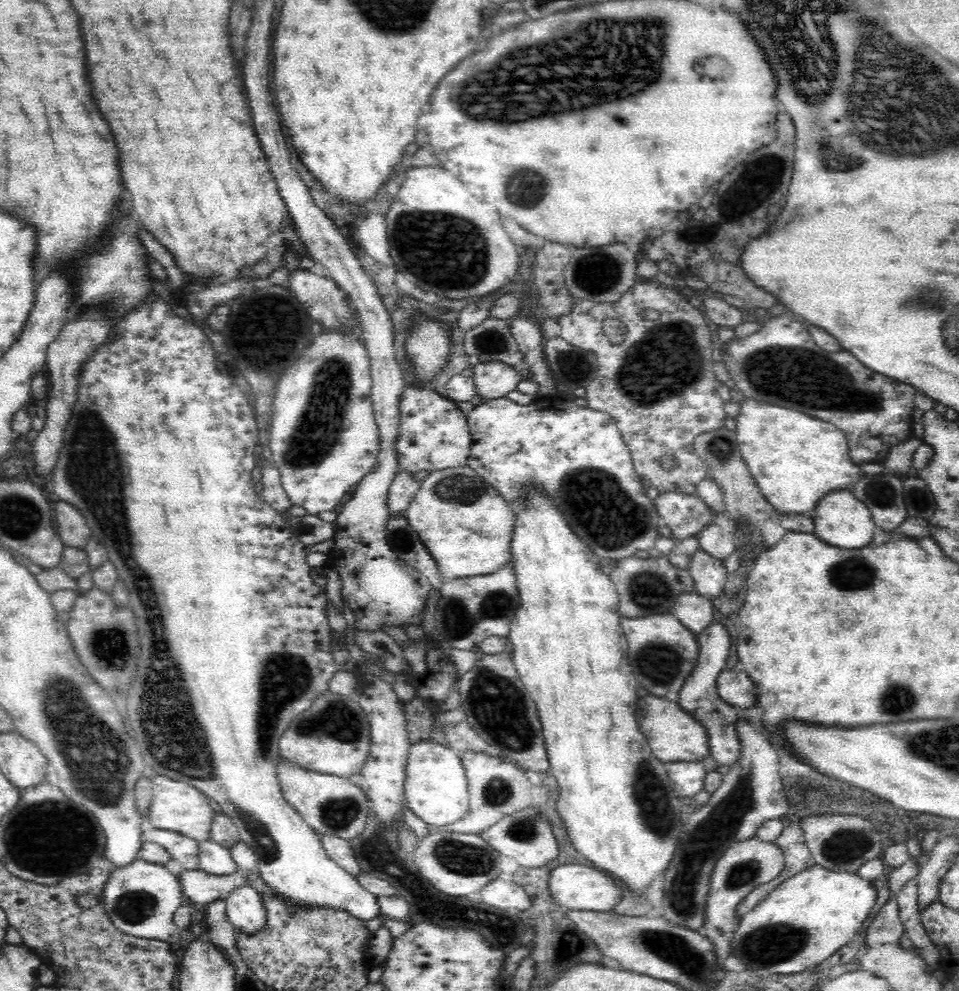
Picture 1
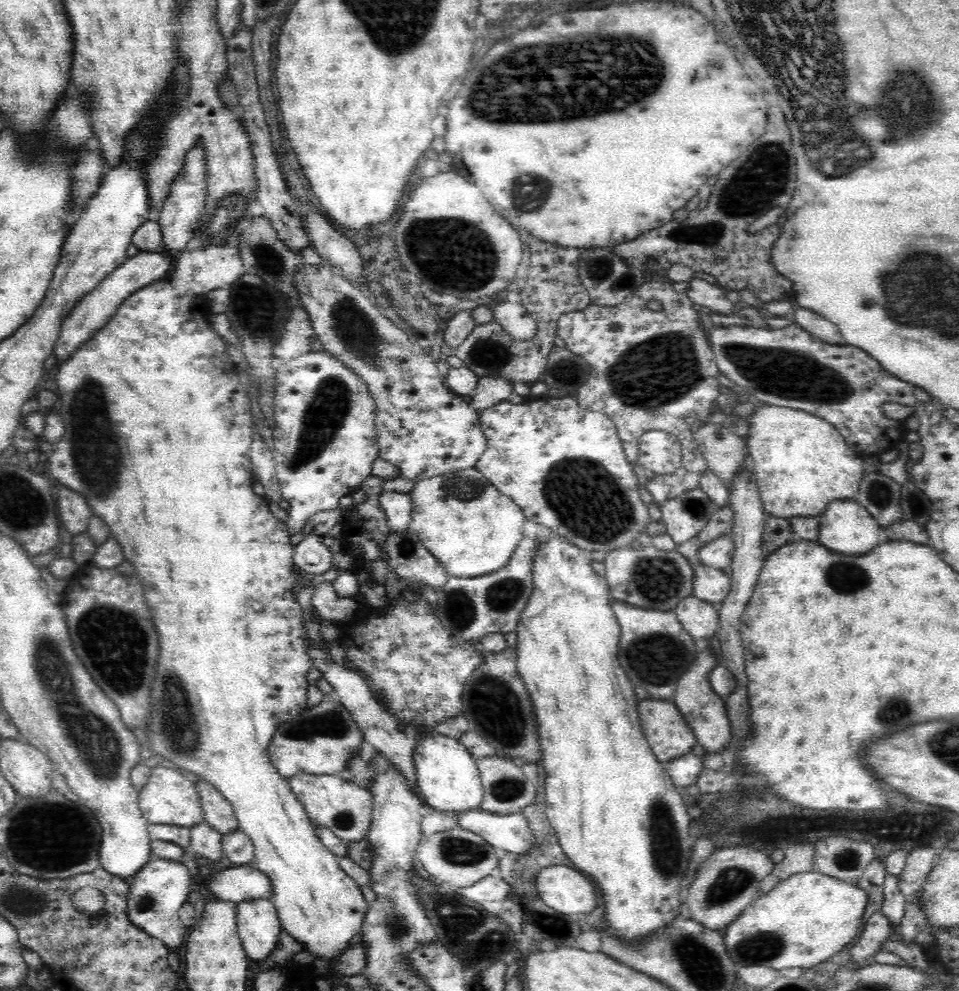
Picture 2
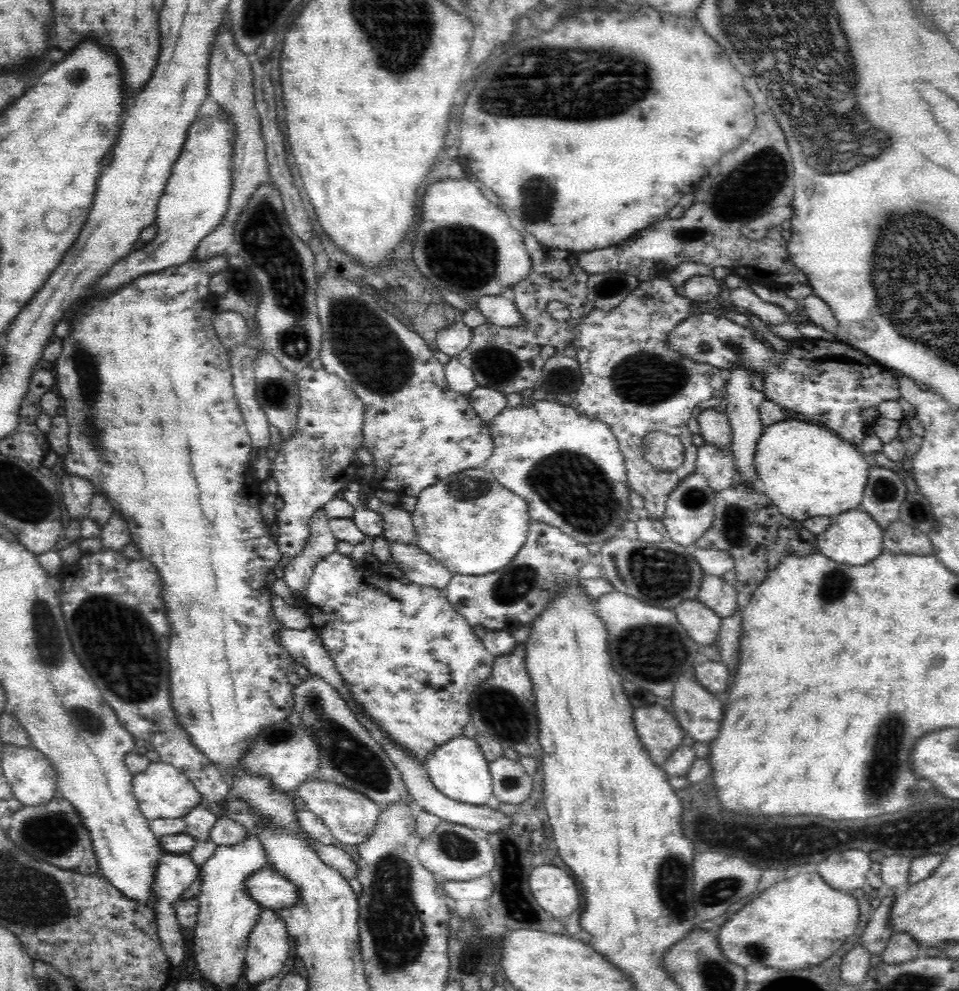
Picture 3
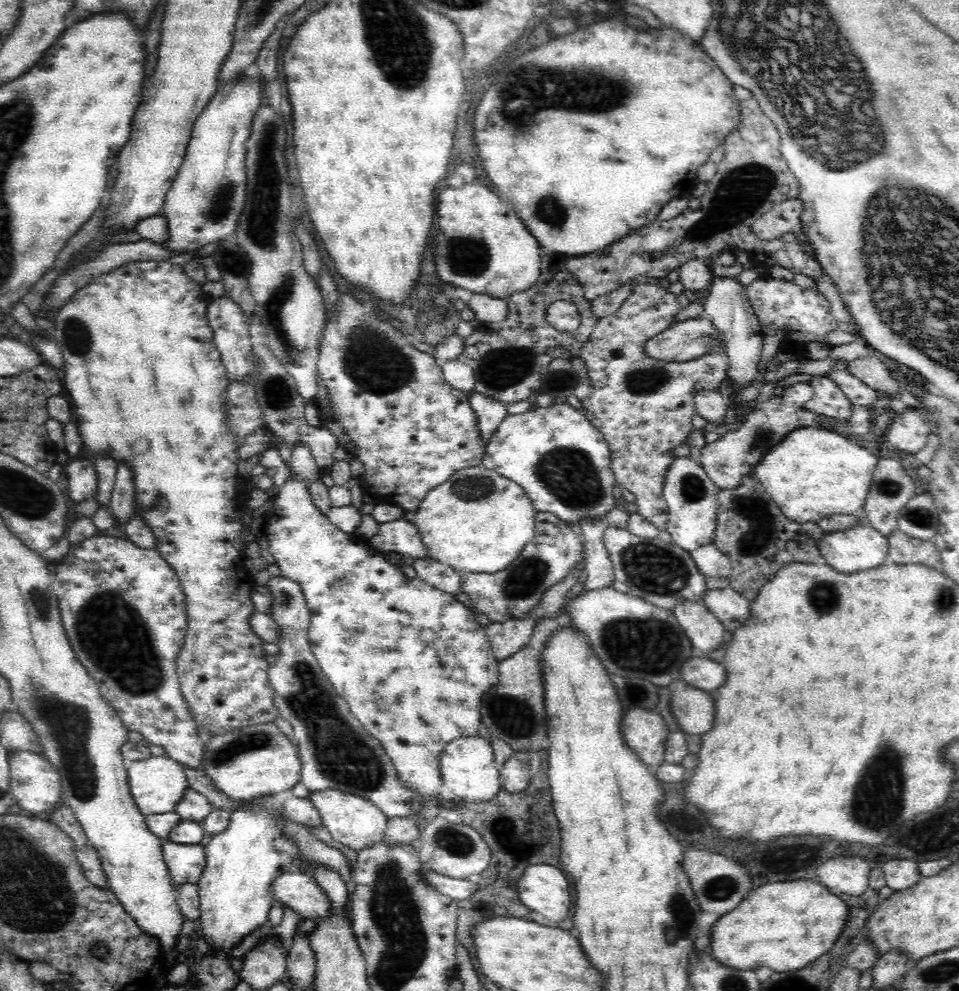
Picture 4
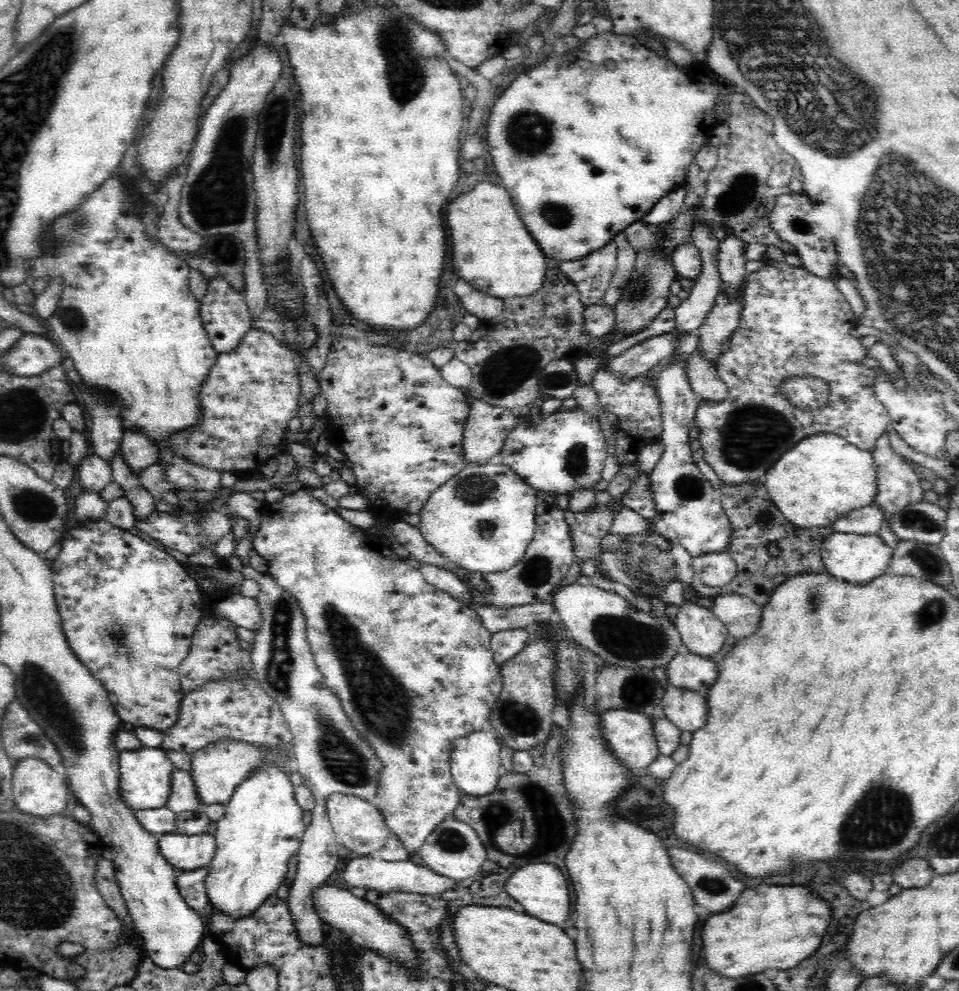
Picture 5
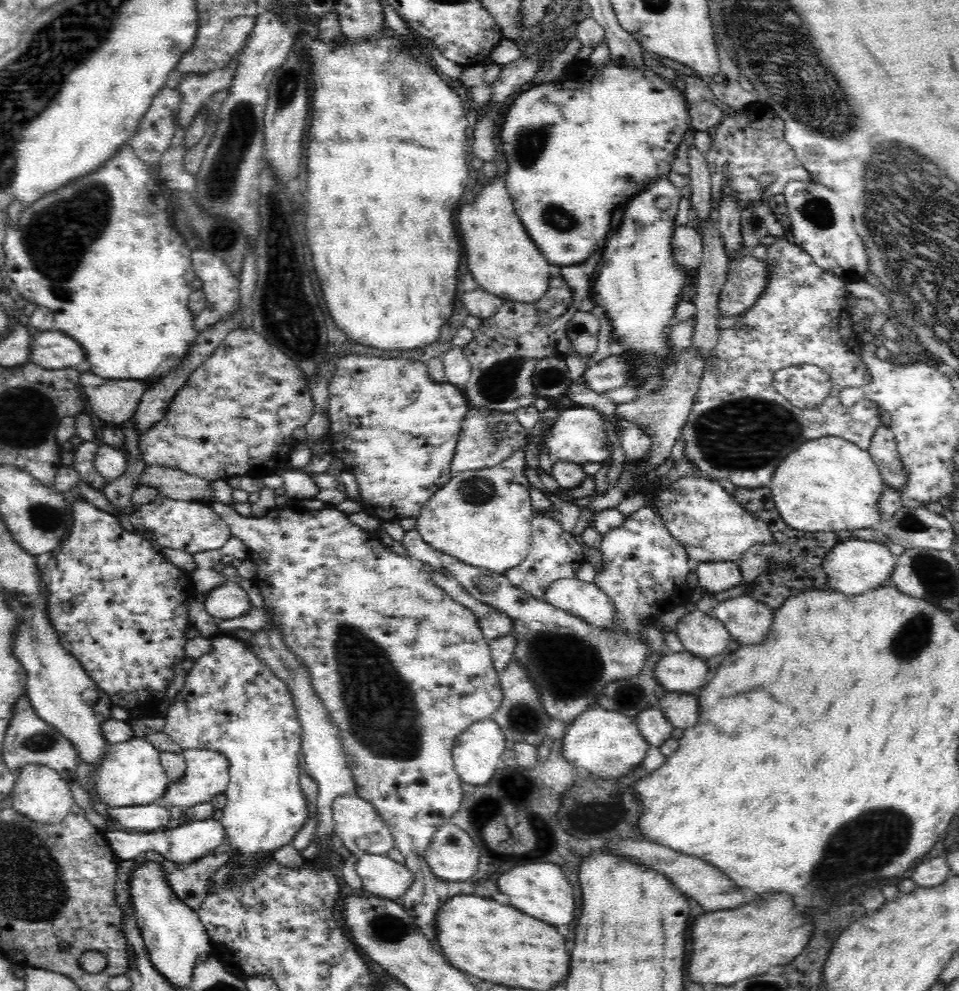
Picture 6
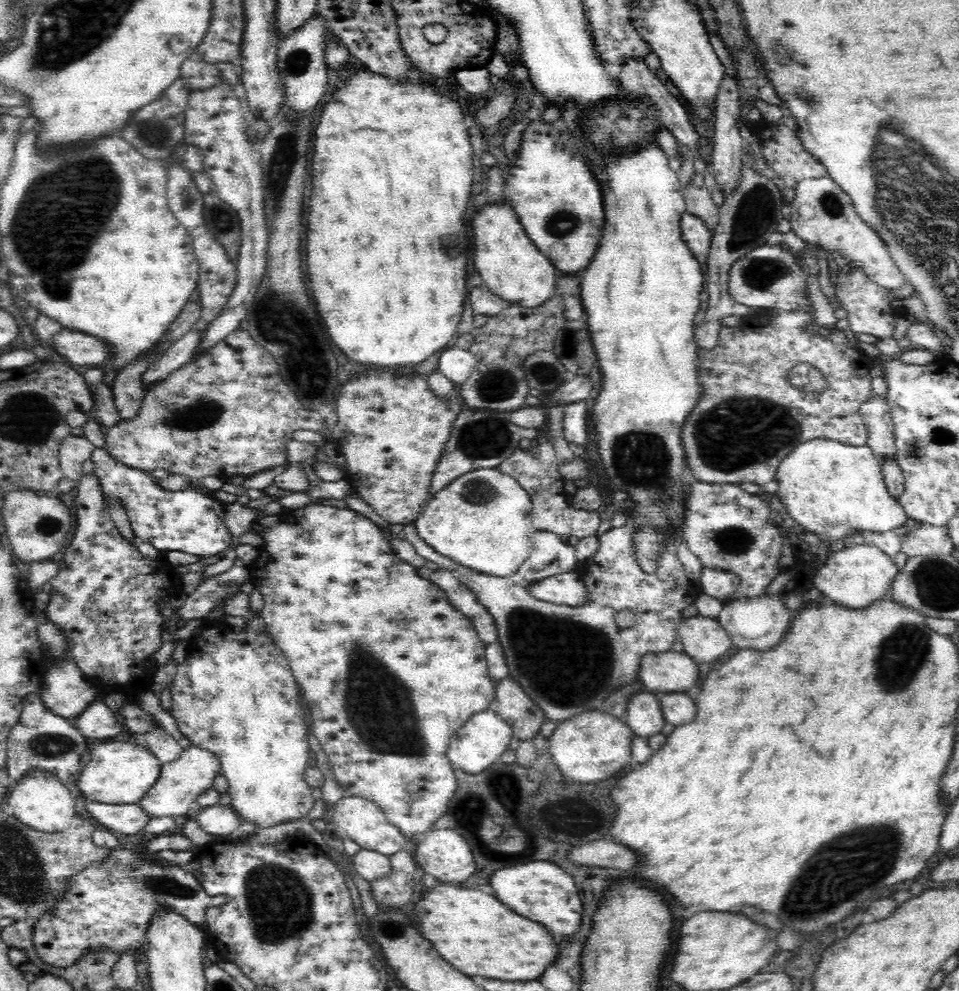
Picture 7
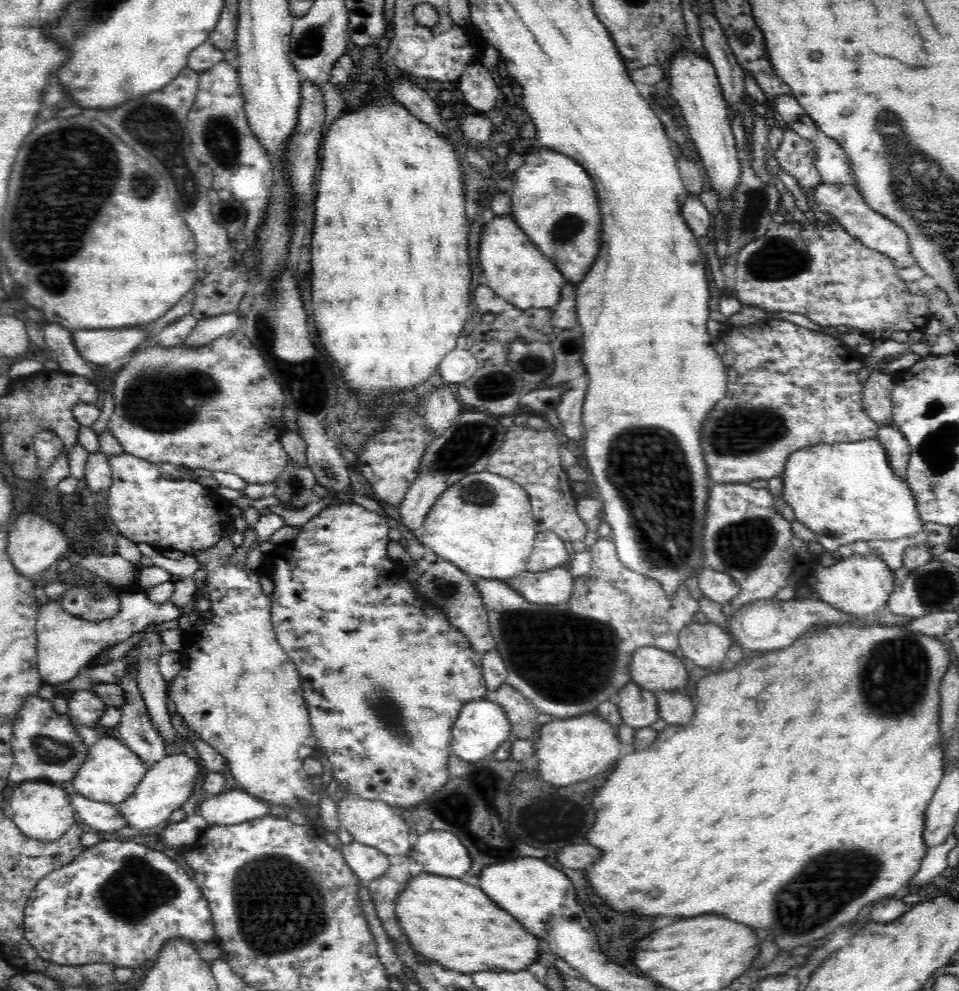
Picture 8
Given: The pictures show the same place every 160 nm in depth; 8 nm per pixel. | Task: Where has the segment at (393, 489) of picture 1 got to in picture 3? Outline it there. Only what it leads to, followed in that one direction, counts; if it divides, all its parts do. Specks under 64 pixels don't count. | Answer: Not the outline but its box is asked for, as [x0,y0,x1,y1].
[366,494,416,543]

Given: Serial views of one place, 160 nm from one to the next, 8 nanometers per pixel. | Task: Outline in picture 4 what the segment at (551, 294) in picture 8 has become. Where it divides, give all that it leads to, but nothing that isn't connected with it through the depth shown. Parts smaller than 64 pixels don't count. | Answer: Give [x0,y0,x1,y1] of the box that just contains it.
[434,184,540,299]

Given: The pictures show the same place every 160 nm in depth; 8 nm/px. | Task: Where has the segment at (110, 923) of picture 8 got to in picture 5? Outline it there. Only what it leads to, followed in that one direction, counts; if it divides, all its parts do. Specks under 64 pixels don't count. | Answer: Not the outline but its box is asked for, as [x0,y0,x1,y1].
[177,867,209,911]

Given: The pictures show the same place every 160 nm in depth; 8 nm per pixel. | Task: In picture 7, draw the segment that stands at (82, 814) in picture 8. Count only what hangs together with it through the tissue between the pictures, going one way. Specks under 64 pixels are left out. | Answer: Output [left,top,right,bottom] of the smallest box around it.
[84,801,152,838]

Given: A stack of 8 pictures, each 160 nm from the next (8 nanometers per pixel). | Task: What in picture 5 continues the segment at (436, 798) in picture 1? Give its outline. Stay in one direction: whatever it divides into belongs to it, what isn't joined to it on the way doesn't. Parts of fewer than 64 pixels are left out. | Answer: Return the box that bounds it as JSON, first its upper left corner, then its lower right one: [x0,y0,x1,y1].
[450,731,501,796]

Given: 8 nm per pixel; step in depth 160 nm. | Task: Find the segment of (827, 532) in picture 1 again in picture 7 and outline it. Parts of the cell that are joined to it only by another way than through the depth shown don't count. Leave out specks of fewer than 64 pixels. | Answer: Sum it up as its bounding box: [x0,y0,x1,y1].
[812,544,900,608]

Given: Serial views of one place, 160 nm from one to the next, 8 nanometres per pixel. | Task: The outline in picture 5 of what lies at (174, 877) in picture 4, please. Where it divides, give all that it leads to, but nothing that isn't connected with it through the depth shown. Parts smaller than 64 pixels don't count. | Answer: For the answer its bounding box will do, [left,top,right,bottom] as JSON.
[158,833,217,872]

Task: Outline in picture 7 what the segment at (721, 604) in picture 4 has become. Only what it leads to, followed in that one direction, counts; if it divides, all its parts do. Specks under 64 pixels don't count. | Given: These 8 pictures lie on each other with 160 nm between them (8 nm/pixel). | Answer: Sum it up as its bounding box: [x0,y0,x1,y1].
[716,594,793,650]

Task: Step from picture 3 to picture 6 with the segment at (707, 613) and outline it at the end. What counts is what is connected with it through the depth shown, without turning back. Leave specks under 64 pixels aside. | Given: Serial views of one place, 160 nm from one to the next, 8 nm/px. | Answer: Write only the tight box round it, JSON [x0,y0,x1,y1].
[676,609,733,657]

